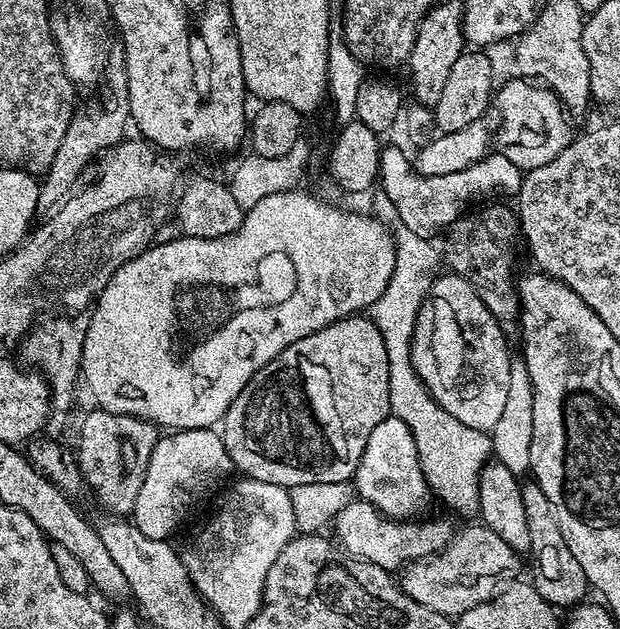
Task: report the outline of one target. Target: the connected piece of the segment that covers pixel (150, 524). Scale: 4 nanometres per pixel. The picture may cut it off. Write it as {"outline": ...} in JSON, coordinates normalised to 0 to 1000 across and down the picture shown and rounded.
{"outline":[[[350,682],[289,684],[273,693],[276,696],[256,695],[252,712],[245,712],[239,750],[226,789],[219,789],[213,819],[216,836],[226,839],[232,852],[245,852],[245,859],[273,857],[273,849],[292,833],[294,822],[374,749],[368,712],[361,712],[361,700]]]}

